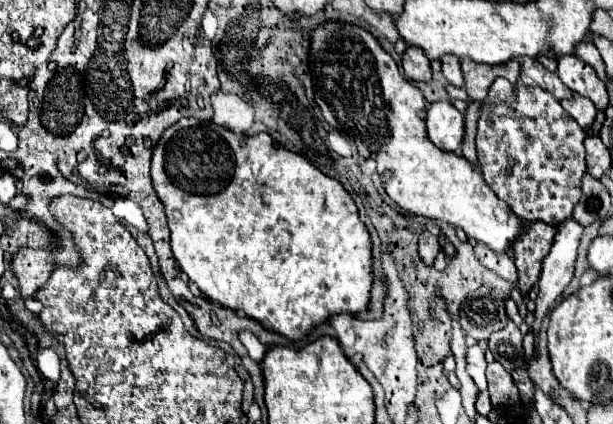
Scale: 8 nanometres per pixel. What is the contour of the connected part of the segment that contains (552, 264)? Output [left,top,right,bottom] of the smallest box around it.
[531,219,583,339]

